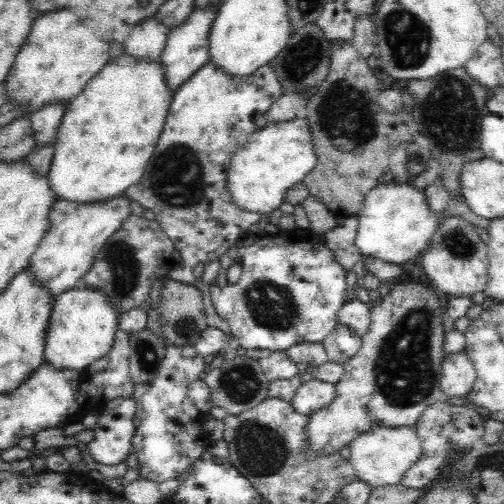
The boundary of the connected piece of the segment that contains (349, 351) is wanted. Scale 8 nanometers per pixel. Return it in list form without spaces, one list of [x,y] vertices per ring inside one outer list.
[[[338,323],[336,328],[329,332],[321,343],[326,347],[328,360],[342,364],[358,352],[361,345],[361,336],[356,330]]]

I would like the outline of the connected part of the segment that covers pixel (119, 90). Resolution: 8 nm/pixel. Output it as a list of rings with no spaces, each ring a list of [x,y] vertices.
[[[128,54],[112,58],[67,103],[55,141],[56,150],[48,172],[56,200],[105,201],[140,182],[167,122],[175,89],[166,83],[160,59],[137,60]]]

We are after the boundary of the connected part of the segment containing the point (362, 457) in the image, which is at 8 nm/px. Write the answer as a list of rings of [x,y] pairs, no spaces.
[[[376,425],[357,436],[349,444],[349,448],[349,462],[357,479],[366,482],[371,488],[400,484],[402,476],[416,463],[421,453],[420,439],[415,427],[410,425]]]

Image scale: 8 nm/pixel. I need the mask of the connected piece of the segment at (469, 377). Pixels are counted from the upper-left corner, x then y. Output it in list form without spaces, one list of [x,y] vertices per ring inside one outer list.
[[[465,350],[445,355],[440,375],[444,396],[464,397],[477,377],[475,366]]]

